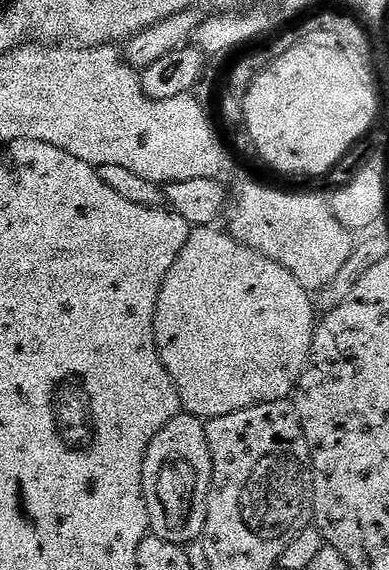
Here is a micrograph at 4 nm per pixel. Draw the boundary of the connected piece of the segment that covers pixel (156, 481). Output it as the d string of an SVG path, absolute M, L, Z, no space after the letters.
M181 411L174 419L170 419L170 423L166 423L166 427L162 427L162 431L158 431L158 435L154 435L146 451L142 487L148 508L148 528L155 536L166 539L166 543L187 547L199 542L204 535L206 503L212 482L212 456L204 427L205 422L201 418L191 417L189 413Z

